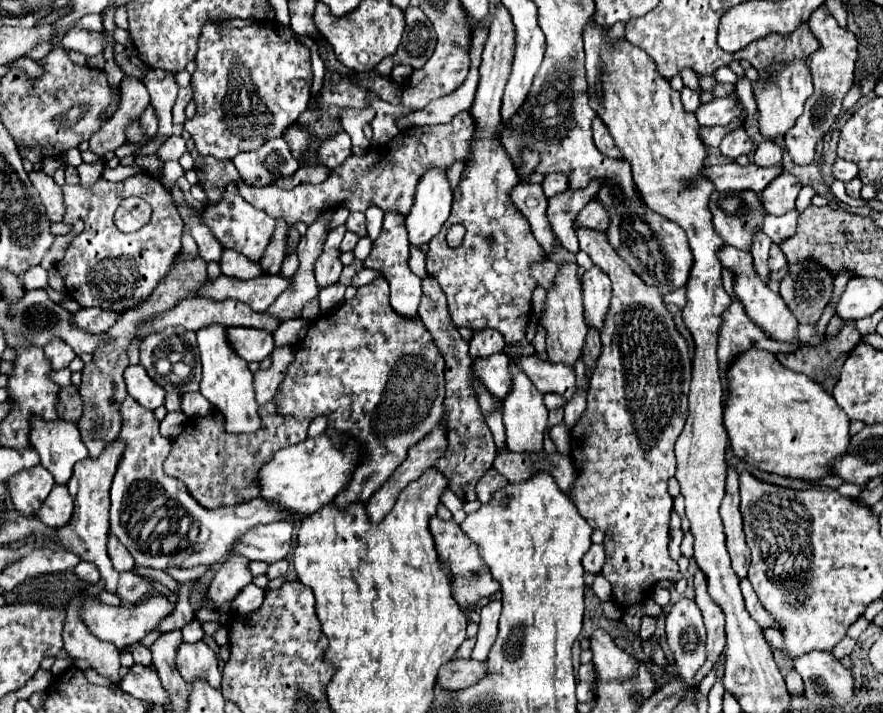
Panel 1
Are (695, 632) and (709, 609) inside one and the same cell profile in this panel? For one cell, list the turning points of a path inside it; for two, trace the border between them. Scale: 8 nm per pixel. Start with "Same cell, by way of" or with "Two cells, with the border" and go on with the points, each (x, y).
Two cells, with the border (694, 599), (697, 607), (701, 610), (704, 626), (706, 627), (707, 660), (701, 673), (698, 674), (697, 681), (699, 681)

